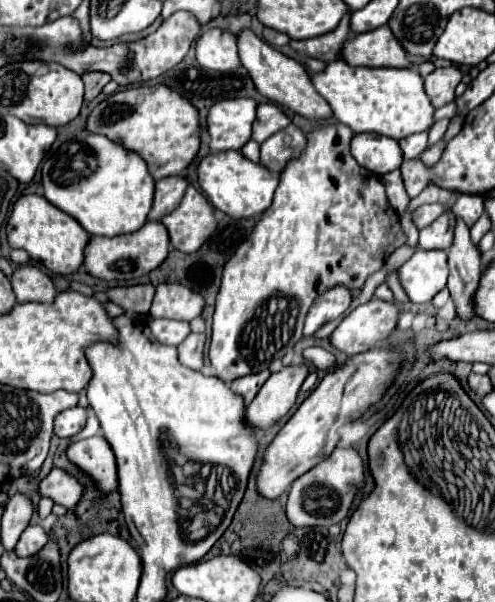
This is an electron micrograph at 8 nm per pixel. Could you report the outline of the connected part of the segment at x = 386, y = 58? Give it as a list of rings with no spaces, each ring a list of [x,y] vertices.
[[[387,25],[349,37],[341,59],[353,67],[413,67]]]

